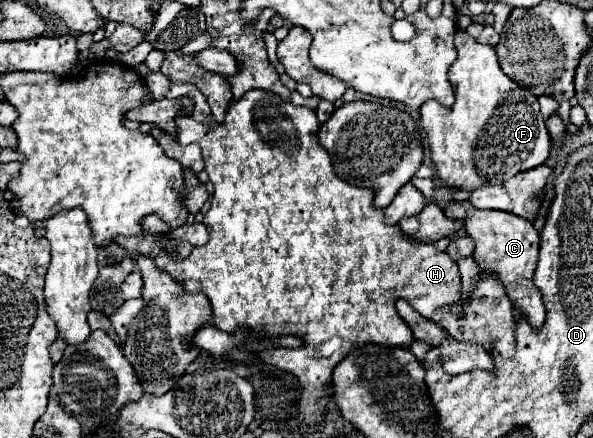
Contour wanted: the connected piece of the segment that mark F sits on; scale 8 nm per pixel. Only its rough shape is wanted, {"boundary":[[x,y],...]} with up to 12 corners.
{"boundary":[[455,33],[453,107],[421,105],[447,187],[539,167],[537,97],[491,45]]}

